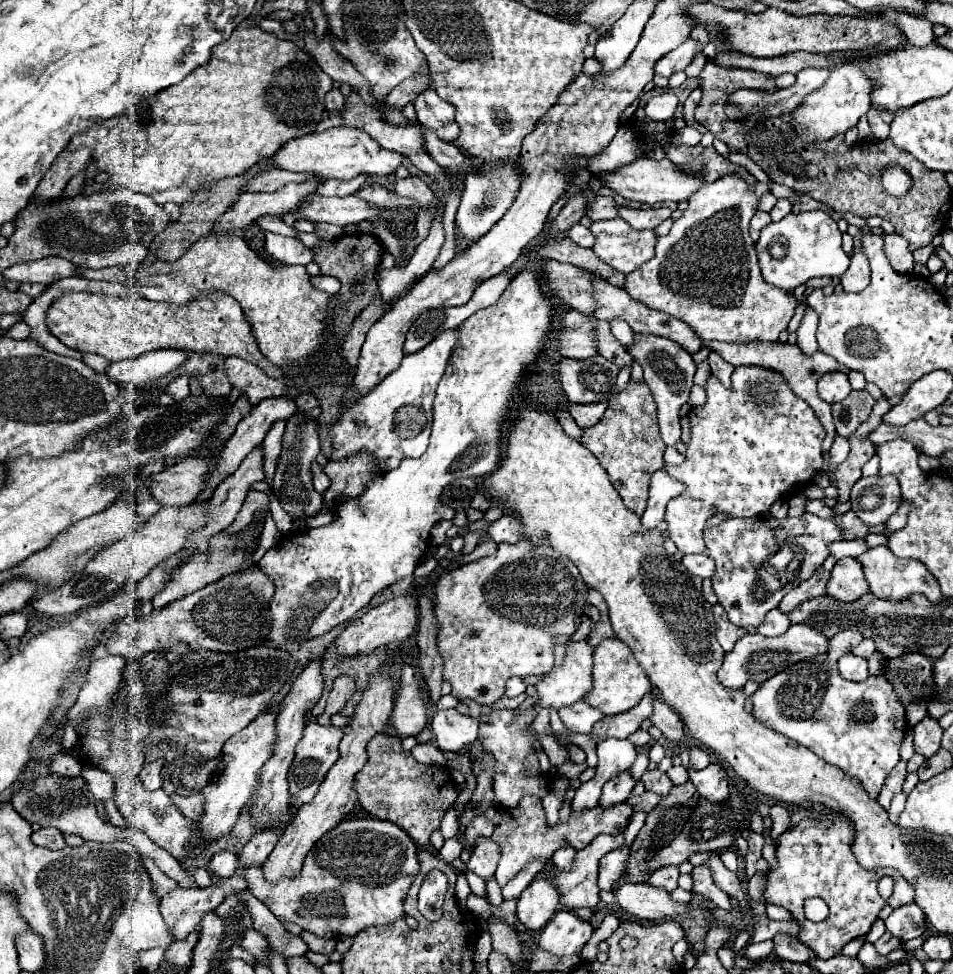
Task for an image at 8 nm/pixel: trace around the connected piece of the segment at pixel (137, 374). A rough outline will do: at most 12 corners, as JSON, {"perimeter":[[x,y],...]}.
{"perimeter":[[151,351],[109,363],[107,375],[121,383],[143,383],[167,375],[189,353]]}

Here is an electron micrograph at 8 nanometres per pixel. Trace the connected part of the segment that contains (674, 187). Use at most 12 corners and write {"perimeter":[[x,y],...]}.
{"perimeter":[[649,157],[601,177],[625,199],[687,201],[703,185],[669,159]]}

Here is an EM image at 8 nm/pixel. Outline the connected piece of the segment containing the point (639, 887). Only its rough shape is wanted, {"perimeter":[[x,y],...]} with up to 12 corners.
{"perimeter":[[623,883],[613,895],[623,911],[647,921],[687,913],[667,891]]}

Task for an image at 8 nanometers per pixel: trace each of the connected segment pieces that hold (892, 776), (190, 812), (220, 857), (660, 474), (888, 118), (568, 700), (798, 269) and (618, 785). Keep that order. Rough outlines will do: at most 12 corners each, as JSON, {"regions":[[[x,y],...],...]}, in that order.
{"regions":[[[905,761],[887,775],[881,795],[877,797],[883,809],[889,809],[891,799],[901,793]],[[201,793],[170,797],[187,818],[199,821],[203,814]],[[231,851],[213,855],[209,871],[215,877],[231,877],[239,867]],[[665,471],[651,477],[641,531],[655,529],[669,499],[683,491],[683,483]],[[867,113],[873,139],[885,141],[893,113]],[[567,641],[565,661],[537,685],[541,707],[561,709],[591,691],[593,649]],[[823,211],[789,213],[757,241],[765,281],[841,277],[849,255]],[[629,771],[605,783],[599,803],[603,807],[625,801],[635,783]]]}

